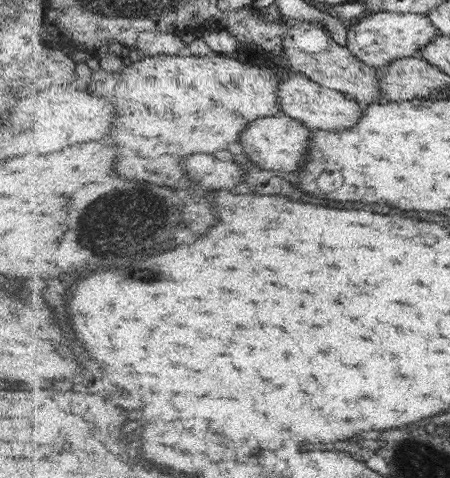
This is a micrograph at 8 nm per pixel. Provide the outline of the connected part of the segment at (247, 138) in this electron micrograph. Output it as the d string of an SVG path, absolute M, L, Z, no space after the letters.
M262 117L250 123L246 129L246 135L242 135L242 145L249 159L264 169L276 169L276 171L292 171L298 169L302 163L302 153L306 149L310 131L304 129L296 119L284 117Z

